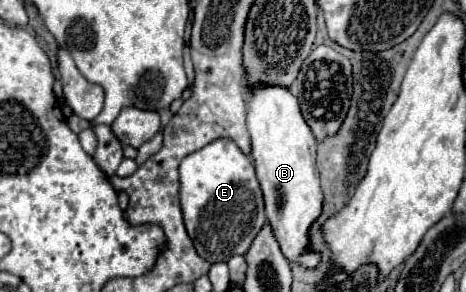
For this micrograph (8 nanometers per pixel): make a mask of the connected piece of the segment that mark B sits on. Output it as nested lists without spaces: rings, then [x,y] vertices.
[[[249,85],[245,87],[245,103],[251,155],[265,197],[267,221],[281,247],[281,253],[289,261],[315,267],[319,263],[319,255],[307,249],[307,231],[321,215],[323,205],[323,191],[319,187],[319,175],[315,167],[317,141],[299,111],[297,97],[287,87]]]

